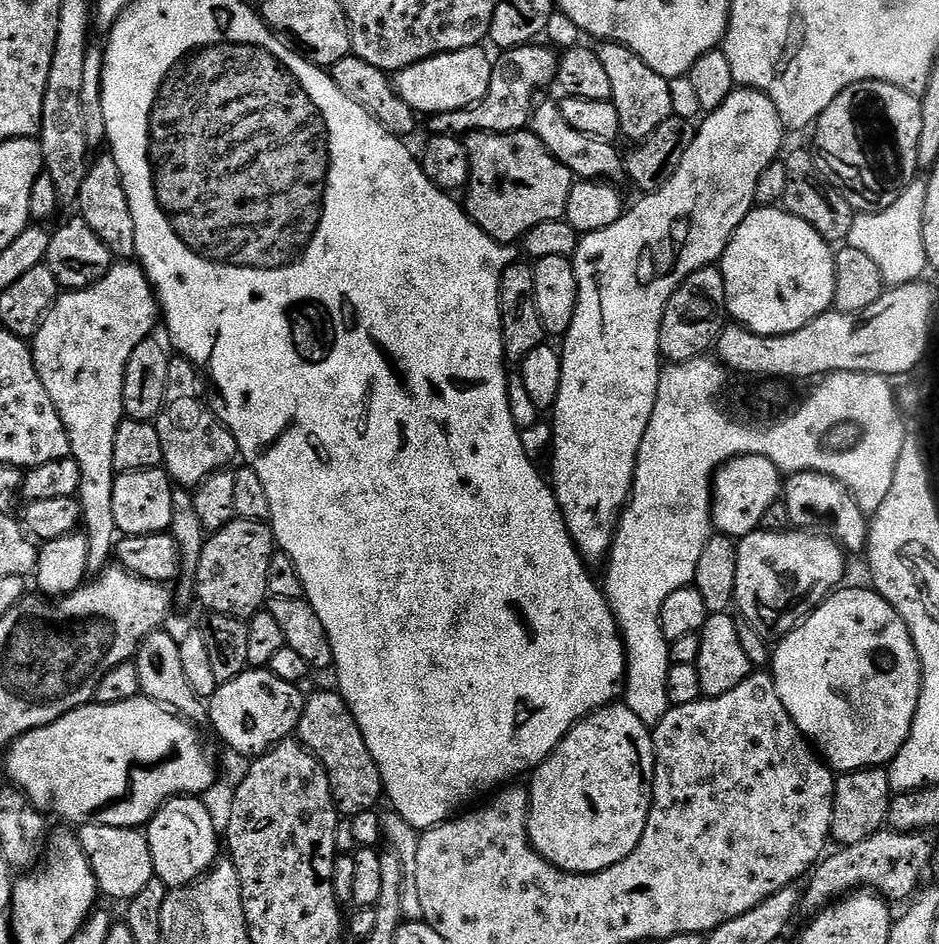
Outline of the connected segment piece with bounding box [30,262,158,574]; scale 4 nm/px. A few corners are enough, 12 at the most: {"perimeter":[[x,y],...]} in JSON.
{"perimeter":[[139,263],[61,291],[30,340],[109,567],[114,434],[158,301]]}

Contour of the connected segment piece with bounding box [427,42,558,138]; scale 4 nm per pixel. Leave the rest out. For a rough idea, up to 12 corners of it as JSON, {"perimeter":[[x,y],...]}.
{"perimeter":[[540,42],[499,53],[488,93],[427,121],[434,136],[522,132],[553,87]]}

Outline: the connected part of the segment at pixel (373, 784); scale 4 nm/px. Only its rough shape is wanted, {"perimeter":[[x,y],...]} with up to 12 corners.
{"perimeter":[[339,691],[304,701],[295,735],[330,778],[345,817],[384,783]]}

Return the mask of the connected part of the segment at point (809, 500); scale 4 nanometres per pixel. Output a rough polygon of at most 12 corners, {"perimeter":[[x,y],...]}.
{"perimeter":[[793,472],[782,503],[793,529],[836,527],[845,553],[867,549],[869,517],[838,478]]}

